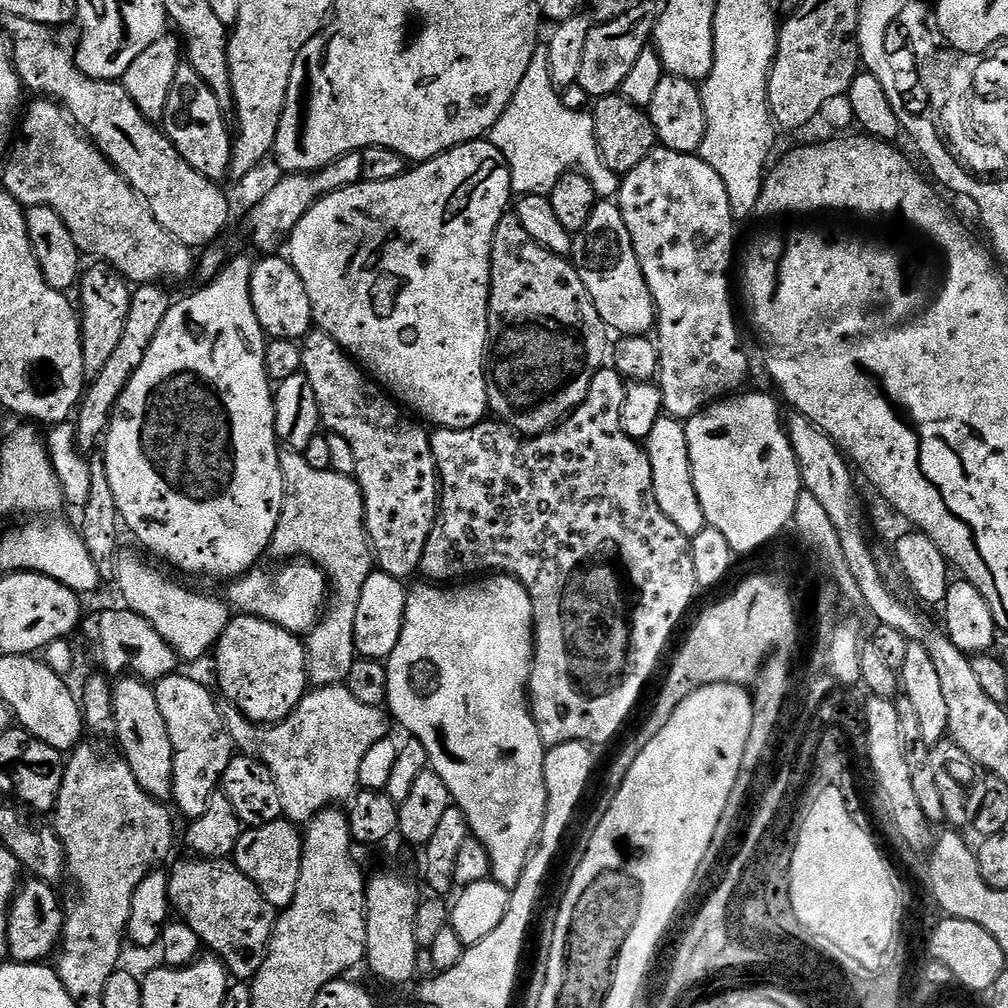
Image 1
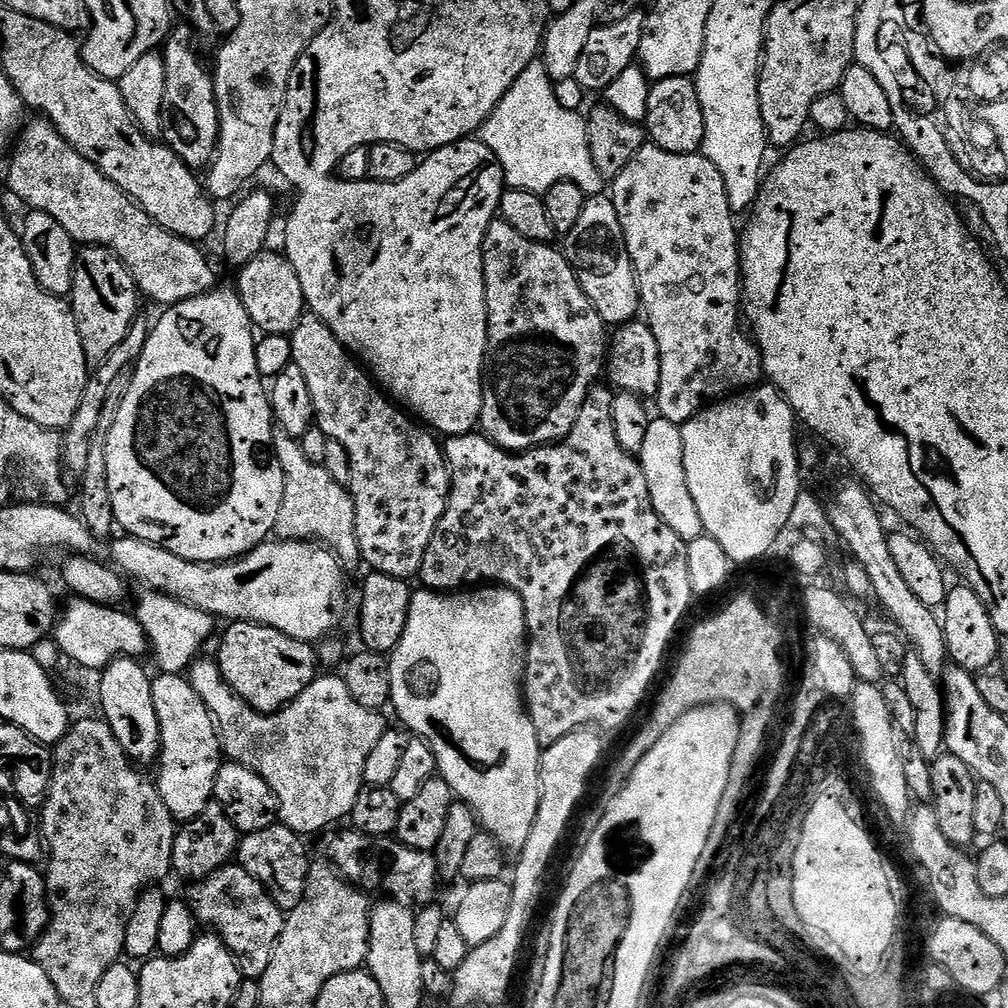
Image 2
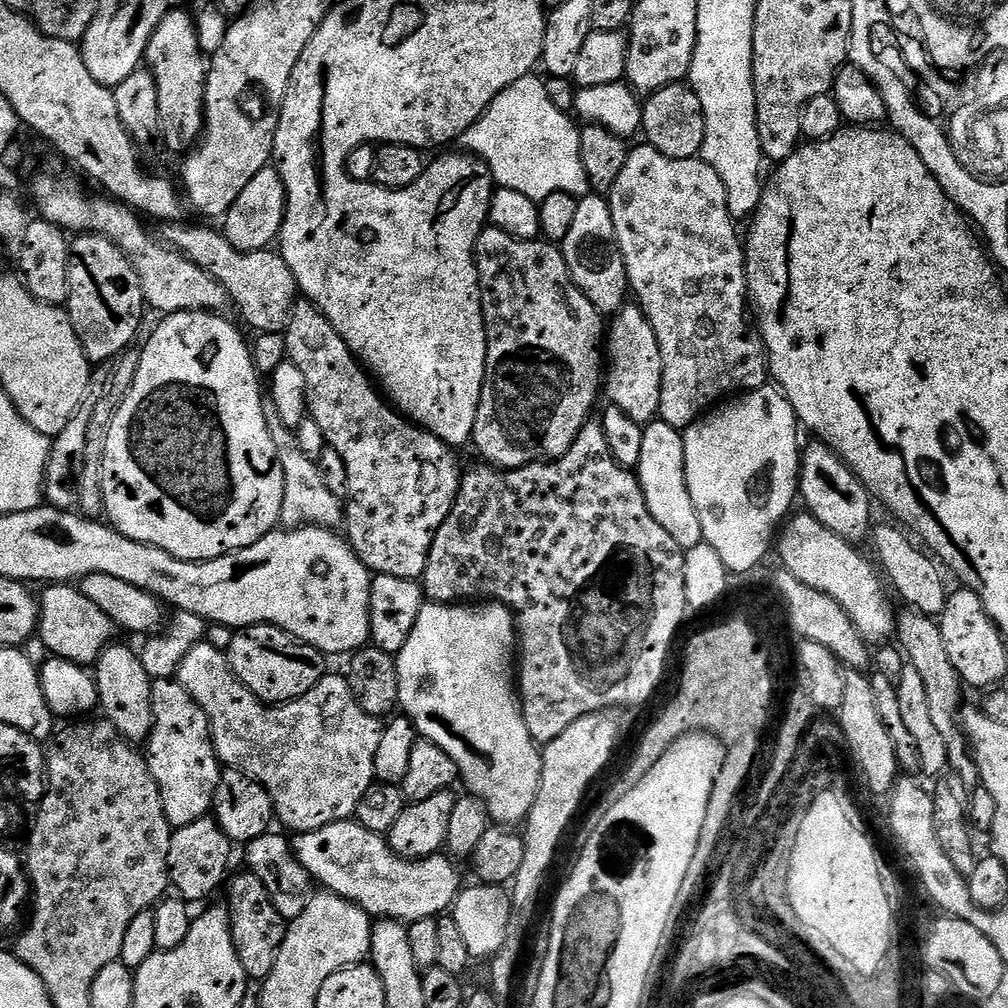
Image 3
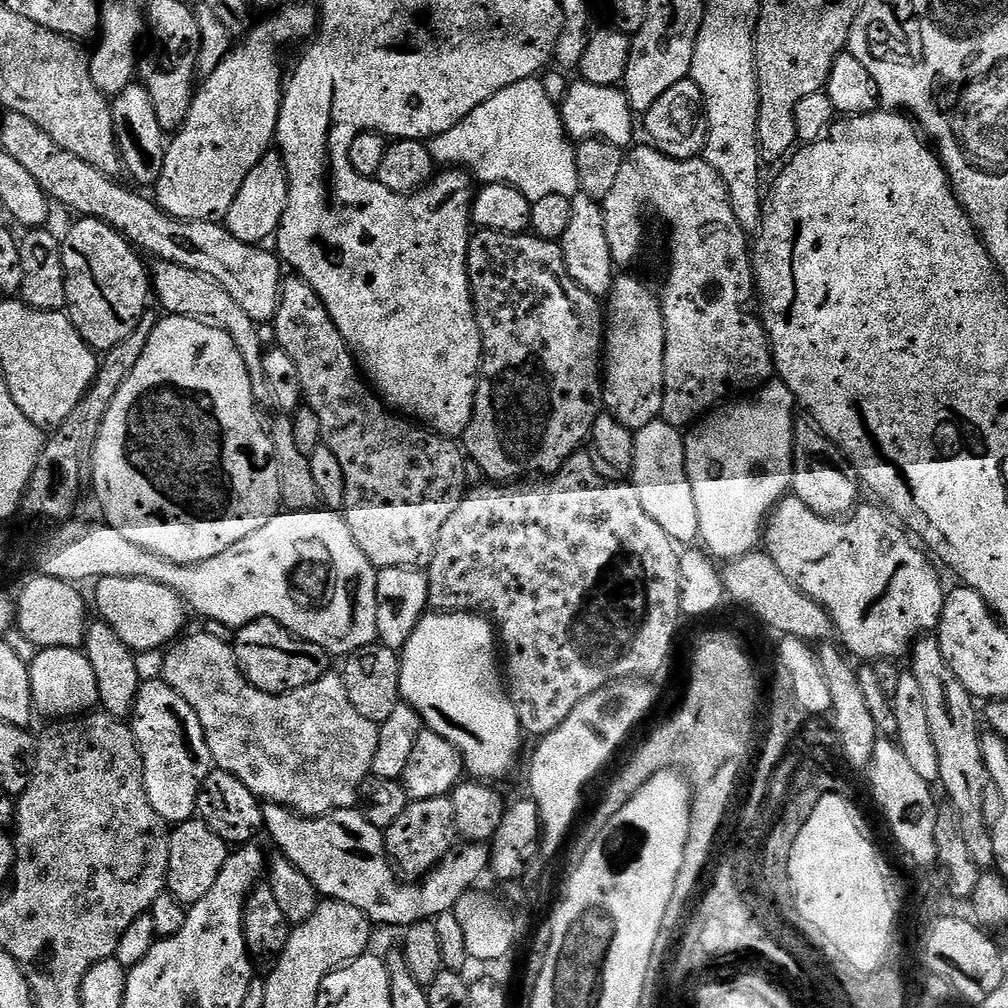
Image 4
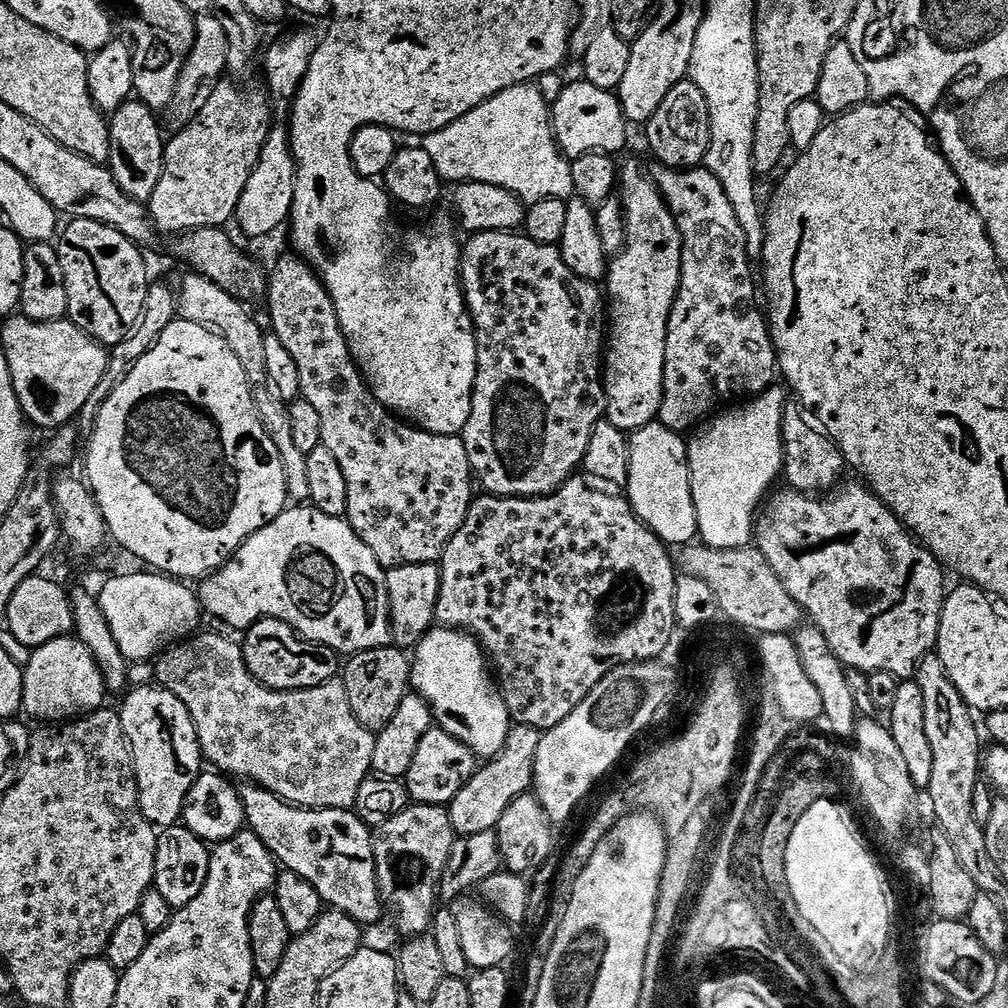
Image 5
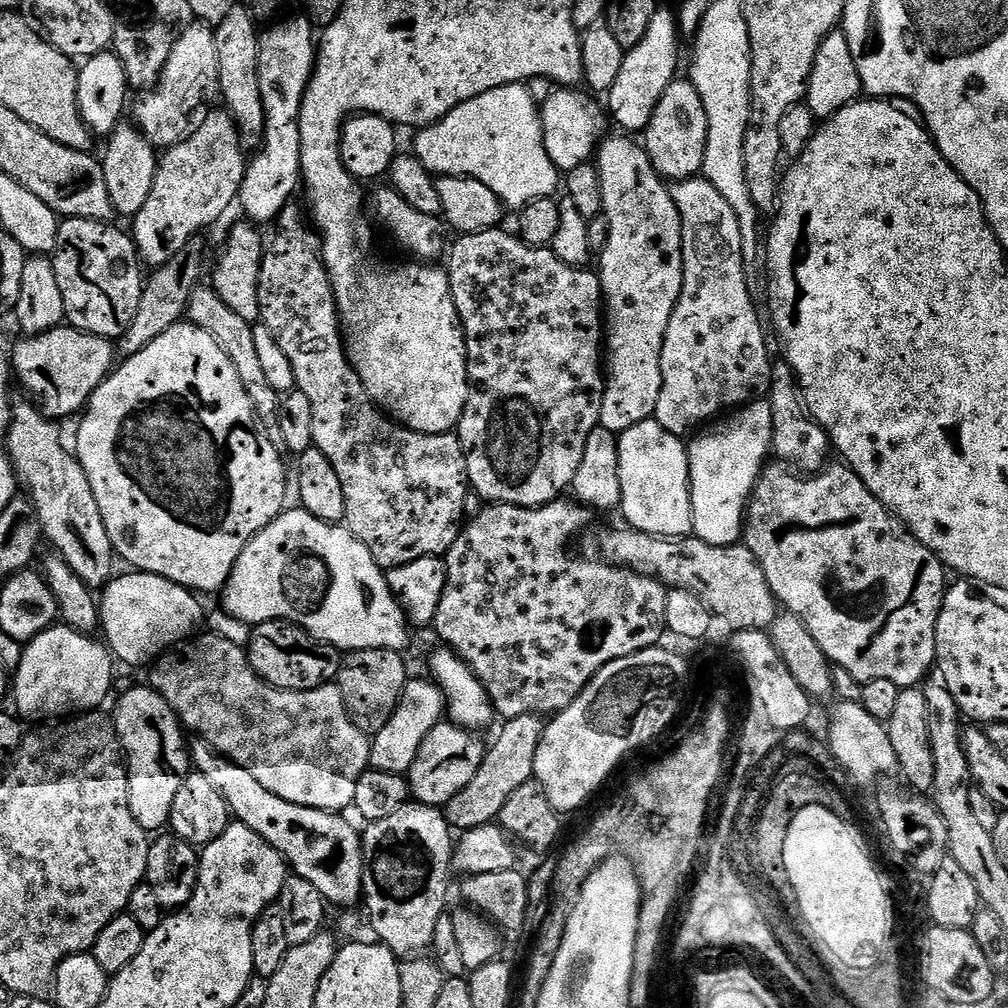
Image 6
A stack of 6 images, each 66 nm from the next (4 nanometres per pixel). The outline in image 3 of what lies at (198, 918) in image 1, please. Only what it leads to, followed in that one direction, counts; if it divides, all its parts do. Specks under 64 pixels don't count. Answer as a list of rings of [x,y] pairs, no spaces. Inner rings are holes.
[[[241,871],[241,876],[233,875],[228,888],[228,901],[226,907],[228,917],[232,920],[232,937],[236,953],[239,954],[249,981],[262,982],[274,970],[274,958],[276,951],[282,946],[282,942],[288,933],[289,921],[278,914],[278,906],[270,898],[270,890],[262,886],[262,878],[258,878],[253,872]]]

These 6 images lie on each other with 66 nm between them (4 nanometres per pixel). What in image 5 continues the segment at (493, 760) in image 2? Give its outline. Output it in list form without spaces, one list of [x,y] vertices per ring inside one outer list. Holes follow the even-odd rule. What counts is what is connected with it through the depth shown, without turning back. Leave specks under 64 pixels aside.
[[[433,627],[432,631],[422,637],[414,649],[412,661],[411,687],[432,708],[432,719],[446,734],[458,738],[478,758],[497,756],[504,748],[508,731],[514,727],[514,721],[508,715],[508,707],[504,695],[500,693],[497,681],[490,671],[489,661],[484,649],[476,641],[476,637],[460,631],[459,628]]]

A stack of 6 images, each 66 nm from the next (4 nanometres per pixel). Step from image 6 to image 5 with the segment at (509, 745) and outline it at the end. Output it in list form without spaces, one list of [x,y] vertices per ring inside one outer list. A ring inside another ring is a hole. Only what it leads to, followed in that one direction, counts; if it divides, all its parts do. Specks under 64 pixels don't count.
[[[516,724],[508,731],[502,751],[487,762],[481,763],[470,778],[470,782],[466,782],[466,786],[458,790],[452,803],[447,805],[450,822],[454,826],[457,837],[495,832],[498,821],[502,818],[504,811],[510,807],[510,802],[514,802],[514,798],[518,798],[533,787],[536,778],[534,762],[538,754],[541,735],[541,729]]]

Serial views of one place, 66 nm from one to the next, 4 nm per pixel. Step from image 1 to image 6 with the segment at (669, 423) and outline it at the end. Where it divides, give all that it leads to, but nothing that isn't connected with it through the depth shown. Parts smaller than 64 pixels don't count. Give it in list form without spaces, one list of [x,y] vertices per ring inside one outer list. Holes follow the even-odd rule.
[[[650,419],[646,422],[638,422],[638,426],[630,426],[630,430],[619,433],[620,445],[618,446],[618,474],[622,478],[622,498],[620,499],[619,511],[624,512],[627,527],[634,528],[638,532],[645,532],[651,536],[690,536],[692,531],[692,488],[688,484],[688,450],[685,441],[679,436],[670,434],[656,421]]]

